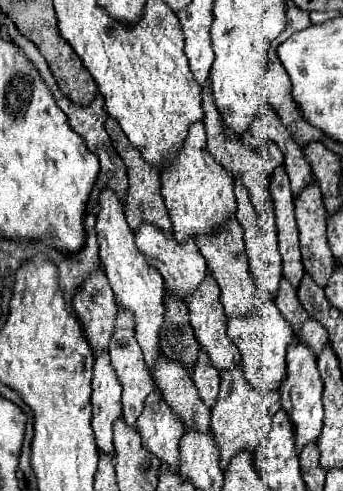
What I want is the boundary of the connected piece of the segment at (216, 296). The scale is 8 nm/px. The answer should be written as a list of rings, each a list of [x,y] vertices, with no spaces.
[[[206,274],[204,282],[198,286],[198,290],[188,300],[188,310],[190,310],[190,324],[192,324],[192,330],[194,330],[194,336],[200,344],[200,348],[208,354],[210,364],[220,372],[236,368],[240,364],[240,352],[226,334],[226,320],[228,318],[226,318],[222,304],[220,304],[220,288],[210,274]]]

